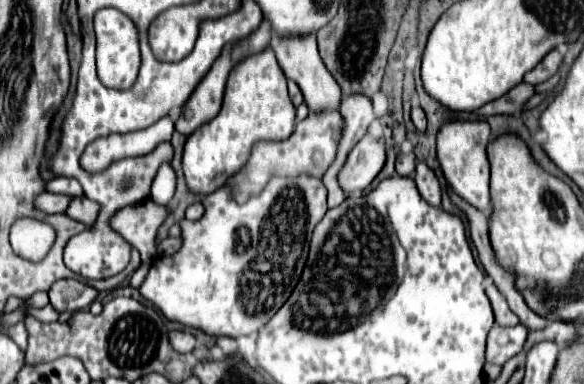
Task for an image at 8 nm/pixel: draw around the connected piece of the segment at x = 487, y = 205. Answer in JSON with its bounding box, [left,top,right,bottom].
[437,120,491,214]

